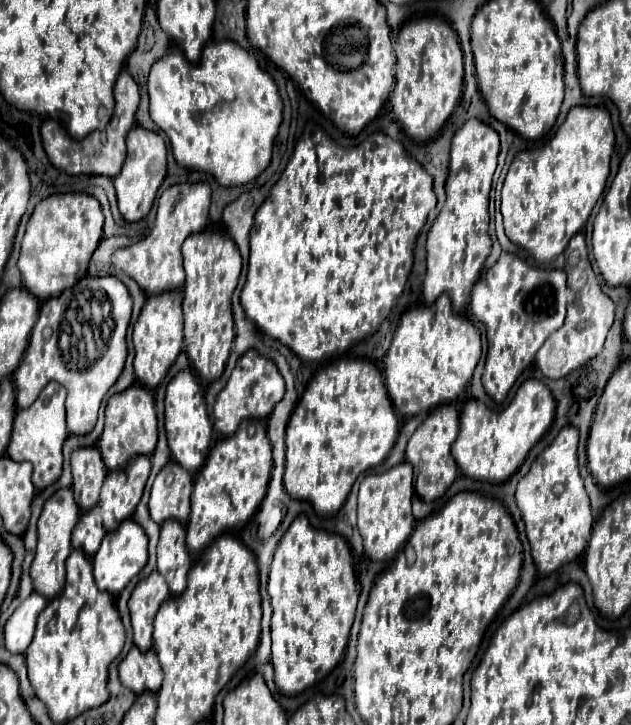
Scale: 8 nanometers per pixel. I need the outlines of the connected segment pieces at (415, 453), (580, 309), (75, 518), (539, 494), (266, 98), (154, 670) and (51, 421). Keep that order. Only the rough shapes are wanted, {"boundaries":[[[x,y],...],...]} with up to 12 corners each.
{"boundaries":[[[453,404],[437,406],[407,444],[415,492],[445,494],[457,476]],[[585,236],[563,254],[567,318],[535,354],[565,378],[601,352],[615,318],[591,270]],[[57,490],[37,522],[33,590],[49,600],[65,584],[79,506]],[[565,426],[517,484],[541,576],[577,560],[593,514]],[[231,40],[149,74],[175,160],[221,186],[269,164],[283,102]],[[133,646],[119,666],[121,684],[143,694],[161,688],[155,650]],[[49,382],[17,410],[7,456],[43,490],[63,468],[65,388]]]}

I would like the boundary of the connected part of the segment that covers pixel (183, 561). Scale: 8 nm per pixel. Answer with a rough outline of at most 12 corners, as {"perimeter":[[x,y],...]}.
{"perimeter":[[161,526],[157,572],[173,596],[185,590],[191,558],[185,528]]}

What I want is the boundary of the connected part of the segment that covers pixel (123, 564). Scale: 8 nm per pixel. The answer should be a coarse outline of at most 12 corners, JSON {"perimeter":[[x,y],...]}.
{"perimeter":[[125,520],[93,556],[99,590],[117,596],[147,564],[147,536]]}

